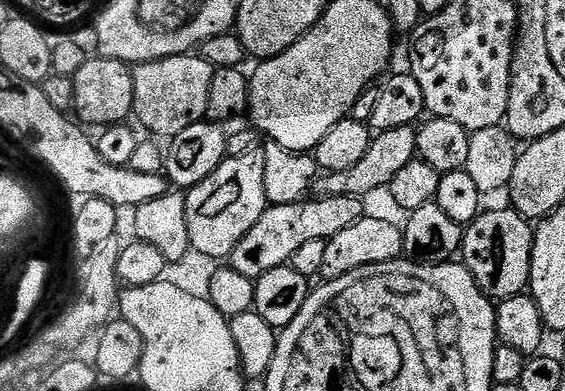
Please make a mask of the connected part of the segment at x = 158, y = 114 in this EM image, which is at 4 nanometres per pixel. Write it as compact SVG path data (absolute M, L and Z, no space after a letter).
M197 53L172 55L166 59L136 64L133 67L135 119L138 119L153 137L172 137L183 133L183 129L202 122L209 114L207 97L211 93L214 70L215 68Z

